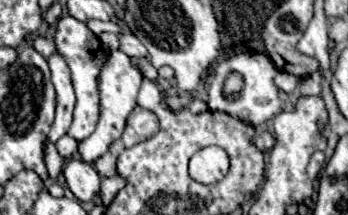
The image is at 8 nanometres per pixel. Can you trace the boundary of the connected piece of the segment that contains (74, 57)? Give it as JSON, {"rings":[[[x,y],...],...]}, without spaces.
{"rings":[[[62,16],[56,22],[54,44],[56,44],[56,52],[60,56],[64,56],[66,64],[70,66],[70,72],[72,72],[72,84],[74,84],[74,92],[76,92],[76,108],[74,108],[74,120],[72,120],[68,134],[80,142],[94,132],[98,116],[100,116],[98,74],[100,74],[100,68],[106,64],[110,50],[106,44],[100,42],[100,38],[92,30],[88,30],[88,26],[84,22],[80,22],[72,16]]]}

